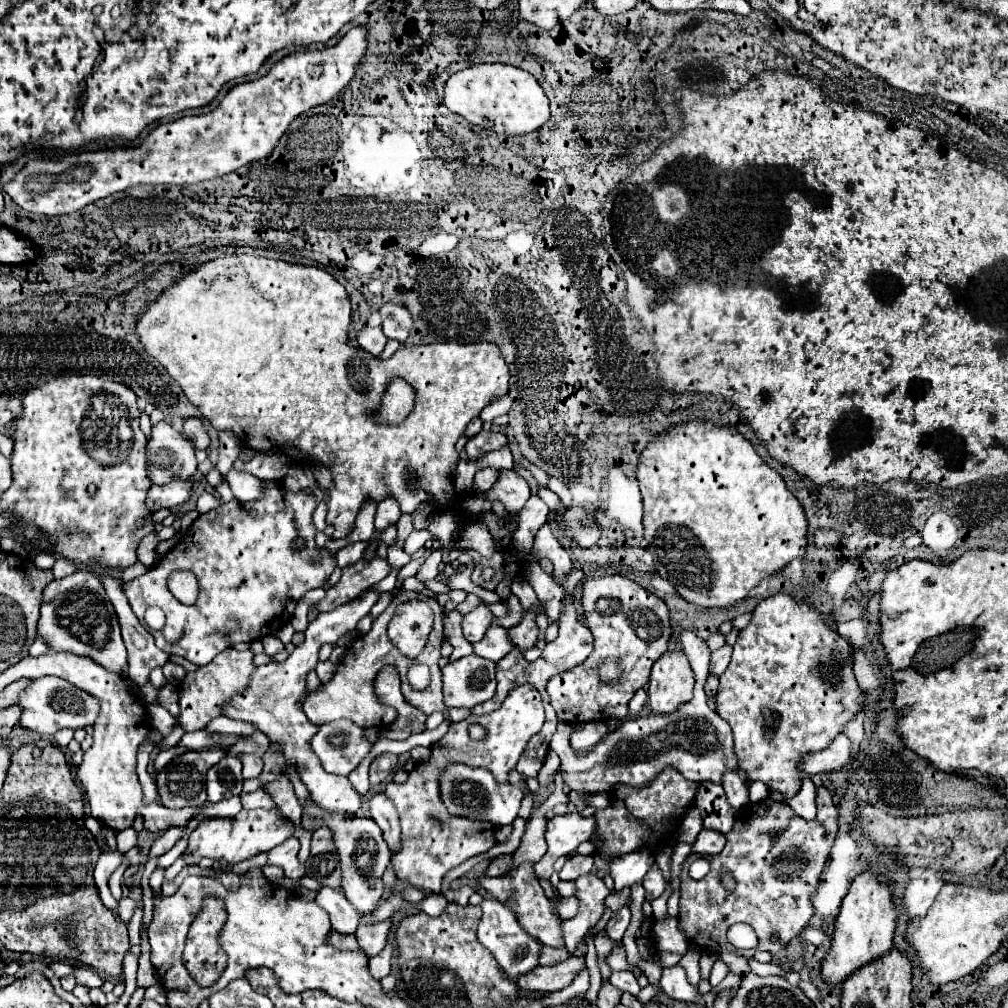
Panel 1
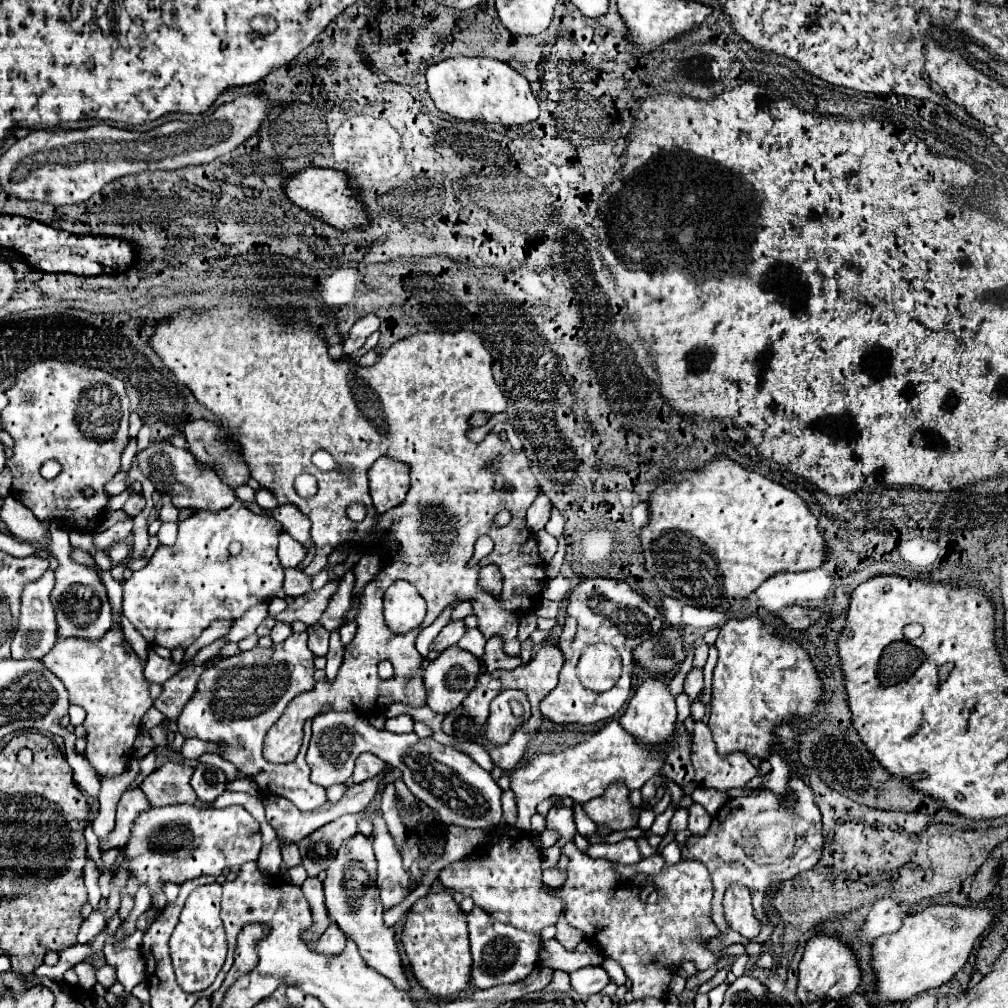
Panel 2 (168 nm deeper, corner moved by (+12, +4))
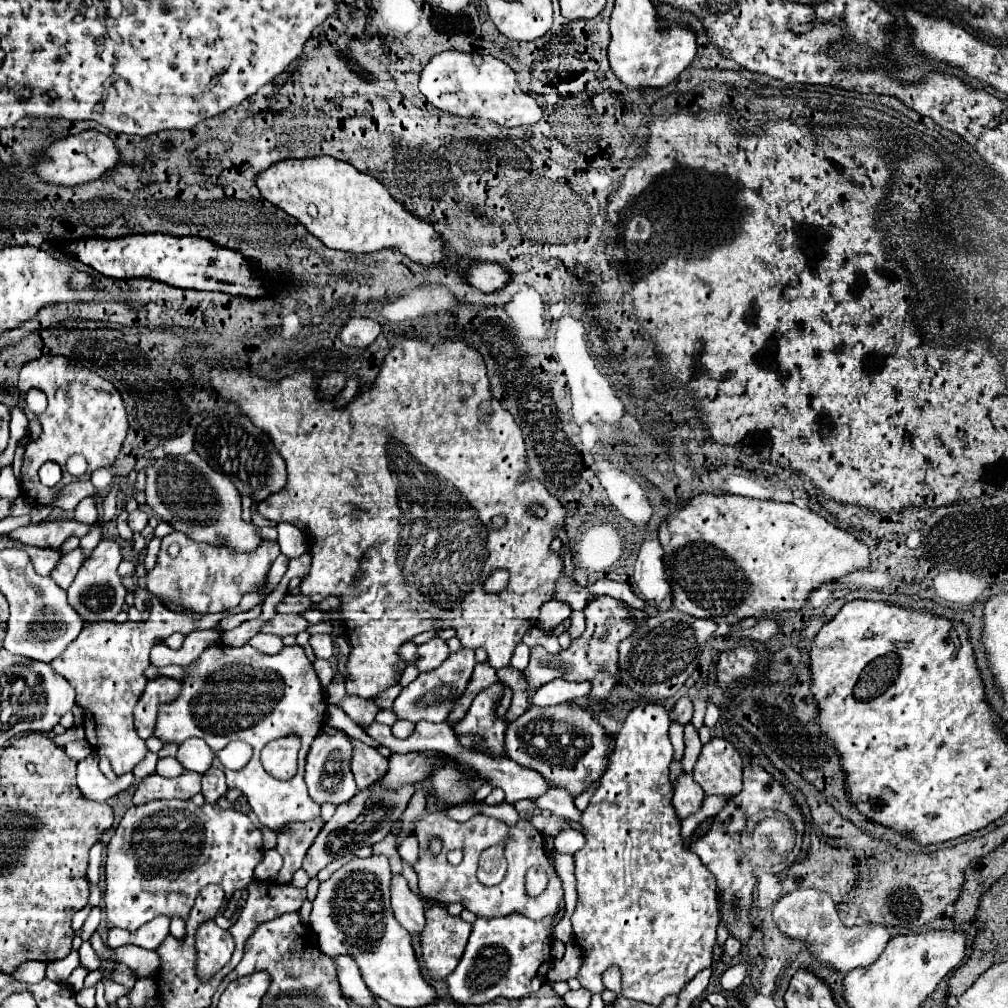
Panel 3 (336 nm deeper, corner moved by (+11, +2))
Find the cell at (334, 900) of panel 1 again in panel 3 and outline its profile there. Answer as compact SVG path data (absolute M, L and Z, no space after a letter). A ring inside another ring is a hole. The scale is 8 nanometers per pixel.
M339 954L333 956L333 962L337 966L337 978L341 984L341 992L349 998L353 998L359 1006L375 1006L377 1002L373 1000L371 990L365 986L359 966L349 954Z

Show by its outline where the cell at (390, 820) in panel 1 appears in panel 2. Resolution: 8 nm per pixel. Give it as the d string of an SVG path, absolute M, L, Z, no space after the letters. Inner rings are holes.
M372 812L370 820L374 824L374 852L378 858L378 890L384 908L398 906L412 890L410 874L402 868L402 856L394 848L394 840L380 812Z

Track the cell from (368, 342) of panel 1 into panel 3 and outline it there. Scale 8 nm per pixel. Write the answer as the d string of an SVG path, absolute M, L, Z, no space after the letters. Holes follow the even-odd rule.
M351 318L341 332L341 342L353 348L371 346L381 334L381 326L371 318Z

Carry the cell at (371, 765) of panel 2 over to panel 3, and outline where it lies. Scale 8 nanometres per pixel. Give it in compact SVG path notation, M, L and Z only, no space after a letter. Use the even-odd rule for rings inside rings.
M353 740L353 762L351 762L351 770L357 782L357 788L363 790L367 786L371 786L373 782L377 782L385 770L387 770L387 758L381 756L375 748Z

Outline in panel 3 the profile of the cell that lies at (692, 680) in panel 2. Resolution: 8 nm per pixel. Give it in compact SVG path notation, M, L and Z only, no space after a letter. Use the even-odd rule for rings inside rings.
M681 696L675 704L675 708L671 710L671 720L677 720L681 724L687 724L693 716L693 702L689 696Z

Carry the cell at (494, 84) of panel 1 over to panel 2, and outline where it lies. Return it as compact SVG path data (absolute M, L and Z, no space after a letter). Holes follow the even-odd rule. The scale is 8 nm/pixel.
M456 56L432 64L426 70L428 94L440 112L446 112L462 120L498 122L504 126L528 124L538 118L538 102L530 90L530 84L508 64L484 58L484 56Z

